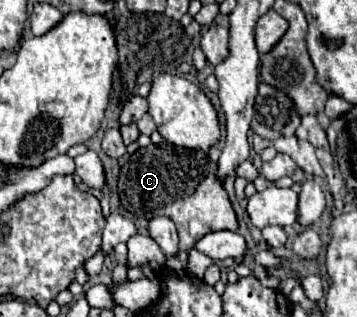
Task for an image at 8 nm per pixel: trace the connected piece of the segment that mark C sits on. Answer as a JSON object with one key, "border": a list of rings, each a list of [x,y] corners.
{"border":[[[166,142],[138,148],[130,158],[128,178],[126,164],[120,168],[118,194],[124,210],[136,218],[150,220],[154,216],[168,216],[174,220],[180,236],[180,256],[168,262],[172,270],[184,270],[184,252],[194,248],[194,244],[204,234],[216,230],[238,230],[236,214],[228,200],[228,194],[216,180],[216,162],[212,162],[206,152],[178,148]]]}

